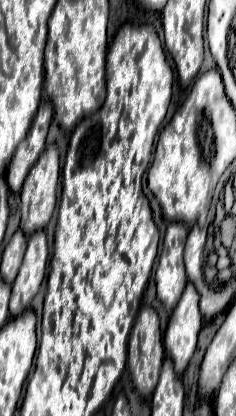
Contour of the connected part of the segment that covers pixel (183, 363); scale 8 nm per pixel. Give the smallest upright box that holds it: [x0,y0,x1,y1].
[164,282,202,376]

